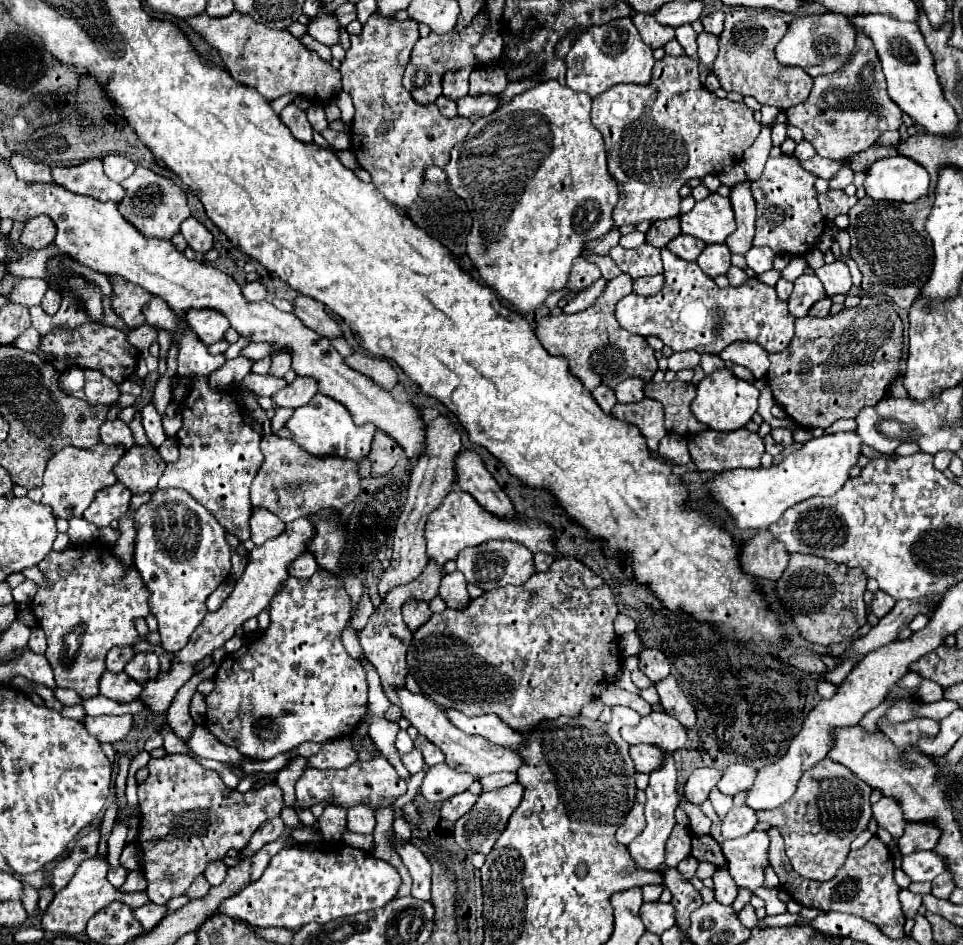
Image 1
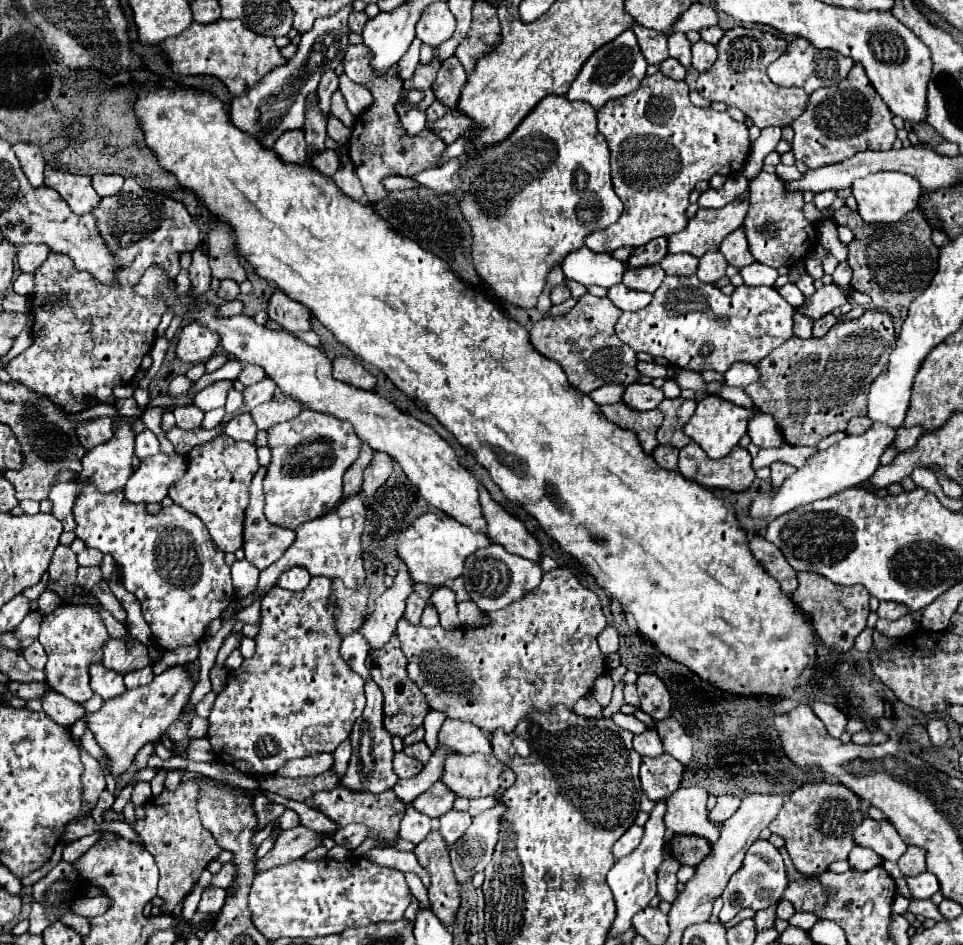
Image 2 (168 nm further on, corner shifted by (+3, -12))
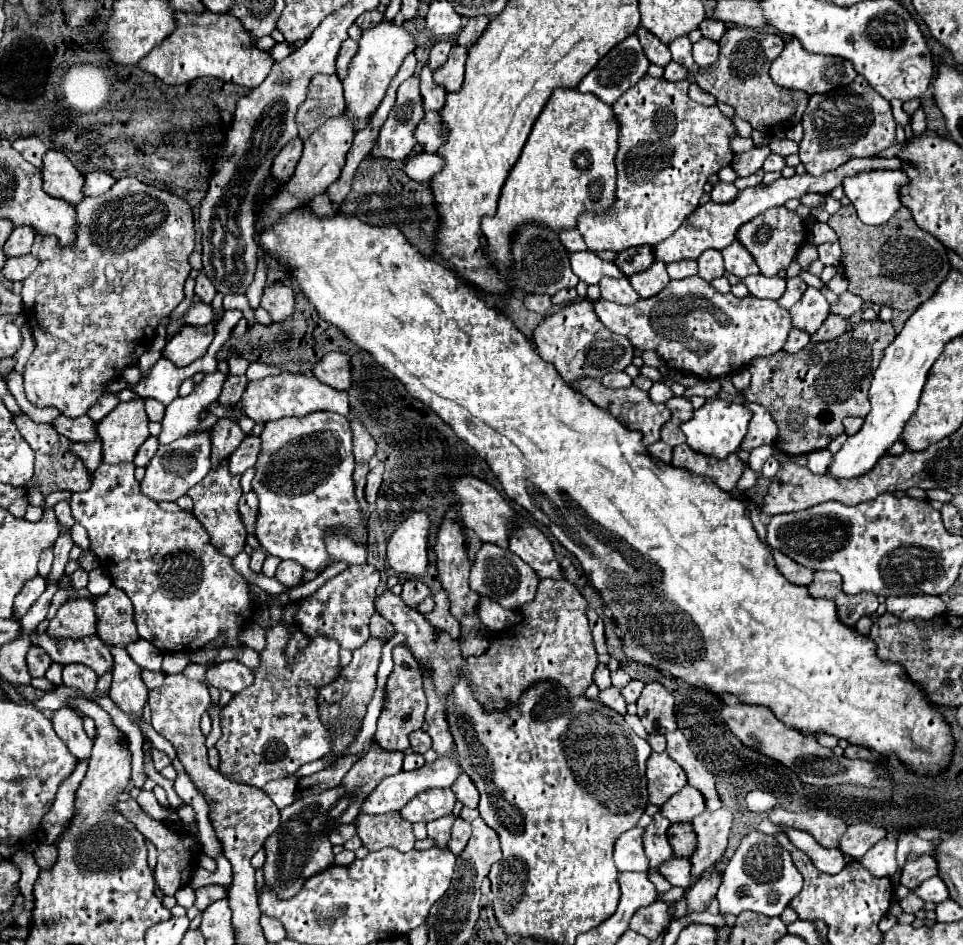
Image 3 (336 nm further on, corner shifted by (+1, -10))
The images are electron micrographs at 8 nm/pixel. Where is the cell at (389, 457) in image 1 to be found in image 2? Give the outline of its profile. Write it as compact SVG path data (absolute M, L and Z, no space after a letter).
M376 452L370 466L364 472L364 484L362 484L362 492L366 496L374 496L376 490L388 480L392 472L392 458L388 454Z

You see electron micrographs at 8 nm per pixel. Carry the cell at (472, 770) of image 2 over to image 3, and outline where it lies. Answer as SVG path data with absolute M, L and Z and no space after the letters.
M462 772L462 774L458 776L458 780L456 780L454 786L452 786L452 792L456 794L456 800L462 802L464 806L468 806L468 808L476 808L476 806L478 806L478 788L476 788L476 784L470 780L468 774Z

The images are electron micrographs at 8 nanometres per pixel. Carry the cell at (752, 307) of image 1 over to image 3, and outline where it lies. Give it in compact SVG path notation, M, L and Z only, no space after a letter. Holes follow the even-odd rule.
M700 276L670 280L666 284L666 290L658 292L654 298L638 300L634 306L612 304L612 302L606 302L600 298L594 304L594 310L600 318L600 322L608 330L626 336L634 348L654 350L666 360L668 368L678 368L678 370L686 368L686 370L696 372L702 378L716 378L716 376L734 374L736 370L740 370L742 366L746 366L754 358L776 354L778 350L782 350L782 346L786 344L786 338L792 330L790 310L782 308L776 300L762 300L762 298L756 298L752 294L748 294L744 298L736 298L732 292L720 294ZM690 344L698 344L696 346L698 350L692 350Z

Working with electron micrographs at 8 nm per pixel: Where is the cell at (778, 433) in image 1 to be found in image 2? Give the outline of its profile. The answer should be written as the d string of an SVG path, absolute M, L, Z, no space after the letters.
M754 410L754 418L748 426L748 436L758 448L780 448L784 444L774 418L760 410Z

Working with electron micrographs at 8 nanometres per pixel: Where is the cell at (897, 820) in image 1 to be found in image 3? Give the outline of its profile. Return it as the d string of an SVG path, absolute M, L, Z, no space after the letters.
M860 822L860 824L848 826L846 834L840 838L838 848L840 848L844 854L850 854L850 856L854 856L854 858L862 858L862 856L864 856L878 840L882 840L882 838L888 838L886 828Z

